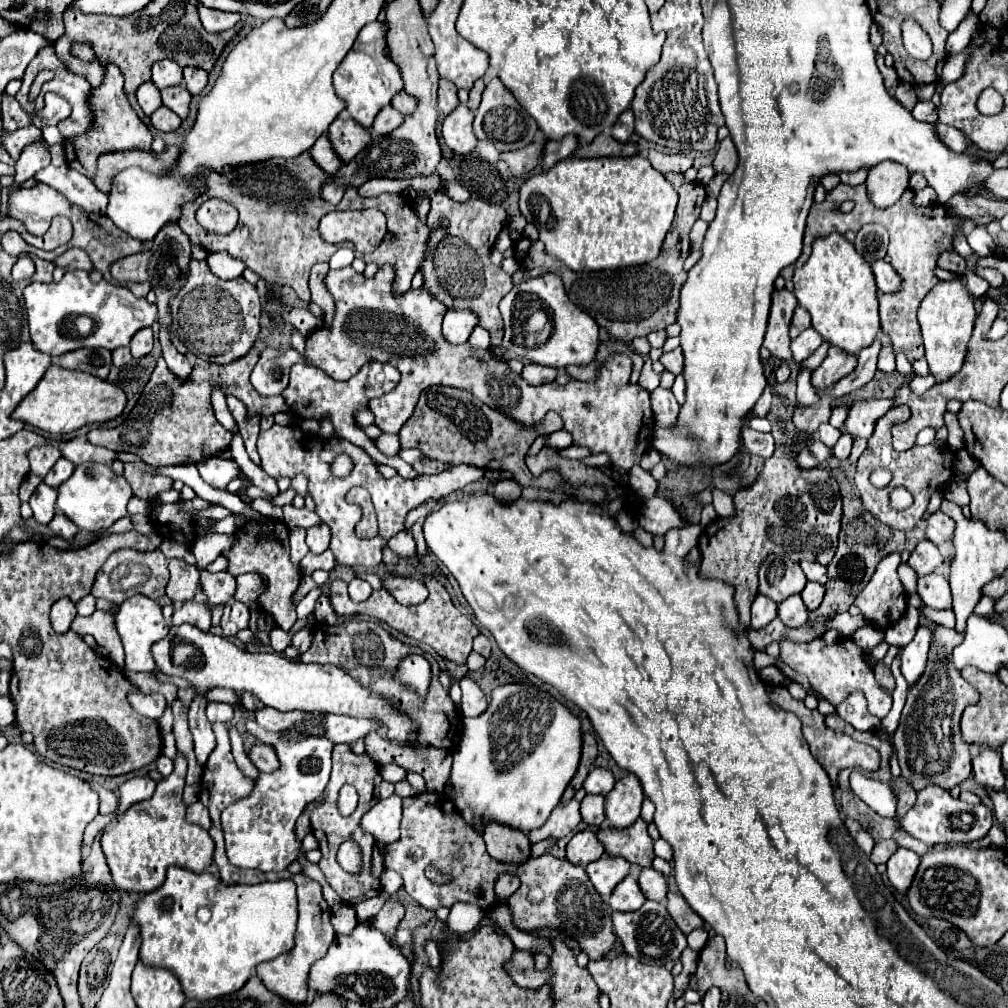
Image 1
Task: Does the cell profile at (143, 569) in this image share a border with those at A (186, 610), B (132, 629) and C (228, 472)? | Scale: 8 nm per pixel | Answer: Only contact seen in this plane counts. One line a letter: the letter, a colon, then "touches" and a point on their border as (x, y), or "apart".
A: apart
B: touches (139, 594)
C: apart

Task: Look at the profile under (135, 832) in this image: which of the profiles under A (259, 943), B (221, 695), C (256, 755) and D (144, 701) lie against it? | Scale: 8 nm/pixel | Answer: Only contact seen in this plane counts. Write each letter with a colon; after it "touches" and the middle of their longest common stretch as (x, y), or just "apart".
A: touches (166, 872)
B: apart
C: apart
D: apart

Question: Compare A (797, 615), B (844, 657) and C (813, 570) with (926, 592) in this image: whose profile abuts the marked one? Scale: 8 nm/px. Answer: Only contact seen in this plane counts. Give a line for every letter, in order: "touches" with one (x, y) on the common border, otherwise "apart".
A: apart
B: apart
C: apart

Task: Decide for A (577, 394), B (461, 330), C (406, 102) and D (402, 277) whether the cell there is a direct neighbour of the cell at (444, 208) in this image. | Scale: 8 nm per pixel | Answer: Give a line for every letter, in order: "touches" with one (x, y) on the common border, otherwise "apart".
A: touches (435, 297)
B: touches (470, 309)
C: apart
D: touches (427, 243)

